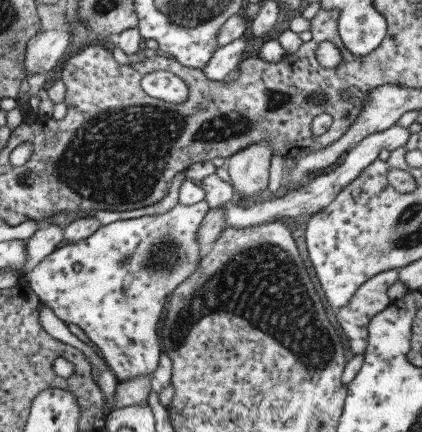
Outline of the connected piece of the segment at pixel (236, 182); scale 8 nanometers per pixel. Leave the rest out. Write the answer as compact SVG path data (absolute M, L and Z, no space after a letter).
M268 139L243 148L226 158L233 189L248 200L263 197L268 189L272 147Z

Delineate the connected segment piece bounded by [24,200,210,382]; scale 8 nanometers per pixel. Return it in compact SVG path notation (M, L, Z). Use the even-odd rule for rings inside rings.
M202 200L191 205L182 205L178 203L173 209L170 209L167 213L156 214L152 216L142 216L139 218L118 220L101 226L94 234L88 236L75 243L61 244L52 254L44 257L37 266L31 268L31 270L24 274L25 282L30 286L33 294L39 298L40 303L43 306L51 309L55 316L64 321L66 325L75 324L80 327L80 330L84 331L84 334L88 335L90 341L92 341L104 355L103 360L107 366L112 370L119 382L128 381L128 379L134 379L134 377L140 377L140 375L153 376L154 370L158 367L159 358L162 352L162 348L159 340L159 330L157 330L158 324L160 324L160 318L162 318L162 310L164 310L164 304L168 302L167 296L173 295L173 291L178 286L182 285L187 279L192 277L192 274L199 270L202 255L204 251L200 250L200 243L198 243L198 230L202 226L203 218L205 214L210 210L208 202Z

